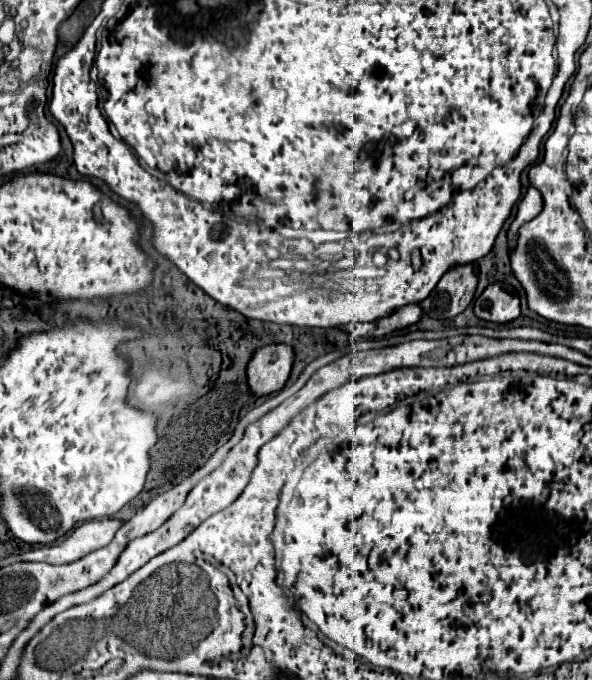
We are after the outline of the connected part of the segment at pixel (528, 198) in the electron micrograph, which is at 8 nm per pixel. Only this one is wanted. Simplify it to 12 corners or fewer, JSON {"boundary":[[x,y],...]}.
{"boundary":[[529,188],[519,202],[509,228],[509,246],[515,244],[517,228],[541,212],[539,190]]}

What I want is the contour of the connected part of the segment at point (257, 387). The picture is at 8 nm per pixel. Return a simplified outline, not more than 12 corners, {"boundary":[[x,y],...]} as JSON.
{"boundary":[[267,344],[247,364],[257,396],[285,386],[293,348]]}

